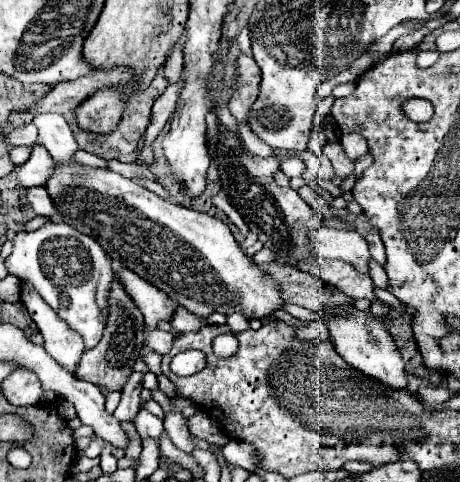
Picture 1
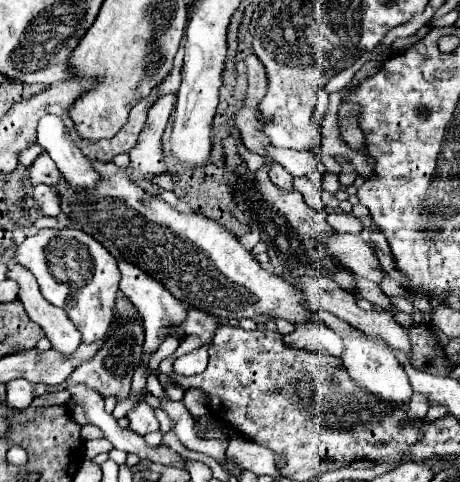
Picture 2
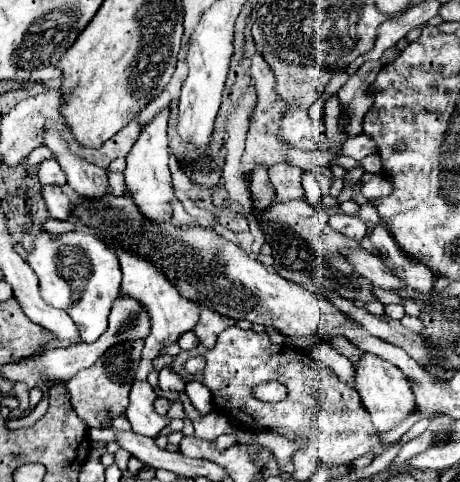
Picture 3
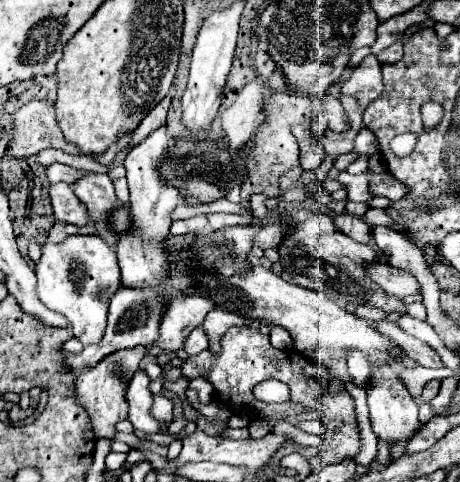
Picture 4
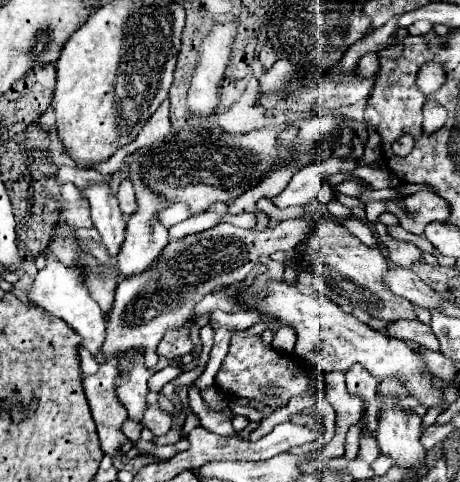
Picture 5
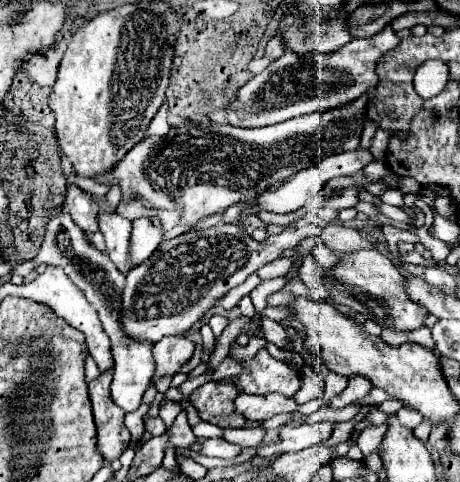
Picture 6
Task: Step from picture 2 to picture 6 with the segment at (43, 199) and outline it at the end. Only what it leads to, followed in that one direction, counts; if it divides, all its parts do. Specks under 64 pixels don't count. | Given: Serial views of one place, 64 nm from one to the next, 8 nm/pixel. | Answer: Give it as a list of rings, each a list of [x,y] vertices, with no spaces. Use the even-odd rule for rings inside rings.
[[[70,186],[66,192],[66,204],[64,210],[70,212],[72,220],[84,230],[84,232],[98,232],[96,224],[96,202],[92,196],[88,196],[84,190]]]

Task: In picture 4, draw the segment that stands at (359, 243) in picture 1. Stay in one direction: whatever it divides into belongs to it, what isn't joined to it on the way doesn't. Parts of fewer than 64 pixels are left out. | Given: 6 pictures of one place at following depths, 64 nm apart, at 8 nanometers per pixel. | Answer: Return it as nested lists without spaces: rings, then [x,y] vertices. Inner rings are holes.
[[[376,262],[376,264],[370,264],[368,266],[368,276],[380,288],[384,288],[384,292],[394,294],[398,298],[420,294],[418,280],[410,272],[406,272],[406,270],[400,270],[400,268],[394,268],[394,266]]]

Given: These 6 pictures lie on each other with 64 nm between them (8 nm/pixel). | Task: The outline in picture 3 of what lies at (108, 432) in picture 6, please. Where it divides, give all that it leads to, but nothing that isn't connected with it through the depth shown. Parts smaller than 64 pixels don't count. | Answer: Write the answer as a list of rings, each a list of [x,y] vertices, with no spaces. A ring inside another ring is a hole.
[[[142,340],[118,344],[118,346],[110,348],[106,354],[102,354],[92,368],[80,370],[74,378],[70,378],[66,382],[68,390],[72,394],[74,410],[90,428],[104,428],[100,424],[100,420],[96,420],[96,412],[104,412],[104,416],[108,416],[108,420],[114,420],[116,416],[124,416],[124,412],[128,408],[128,392],[134,382],[142,346],[144,346]]]

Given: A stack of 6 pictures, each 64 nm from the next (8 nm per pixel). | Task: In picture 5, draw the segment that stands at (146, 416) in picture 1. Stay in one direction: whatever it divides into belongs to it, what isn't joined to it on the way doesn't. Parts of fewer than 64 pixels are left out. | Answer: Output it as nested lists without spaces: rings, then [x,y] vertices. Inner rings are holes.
[[[128,350],[118,354],[120,362],[120,374],[116,378],[116,396],[120,404],[126,408],[128,416],[132,420],[142,420],[144,410],[146,410],[146,394],[148,394],[148,378],[160,369],[168,365],[174,365],[174,362],[166,358],[159,357],[158,365],[150,370],[144,364],[144,350]]]

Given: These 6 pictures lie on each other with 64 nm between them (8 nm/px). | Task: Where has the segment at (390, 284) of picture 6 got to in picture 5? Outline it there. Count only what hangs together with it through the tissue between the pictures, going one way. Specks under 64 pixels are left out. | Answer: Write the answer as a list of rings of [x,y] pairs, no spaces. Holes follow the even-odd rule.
[[[326,218],[314,220],[314,230],[306,240],[310,246],[308,254],[304,254],[298,264],[298,284],[318,290],[338,306],[352,304],[360,310],[366,310],[372,318],[380,318],[384,322],[416,320],[414,306],[384,288],[382,278],[388,268],[388,258],[380,250],[364,246],[342,225]]]

